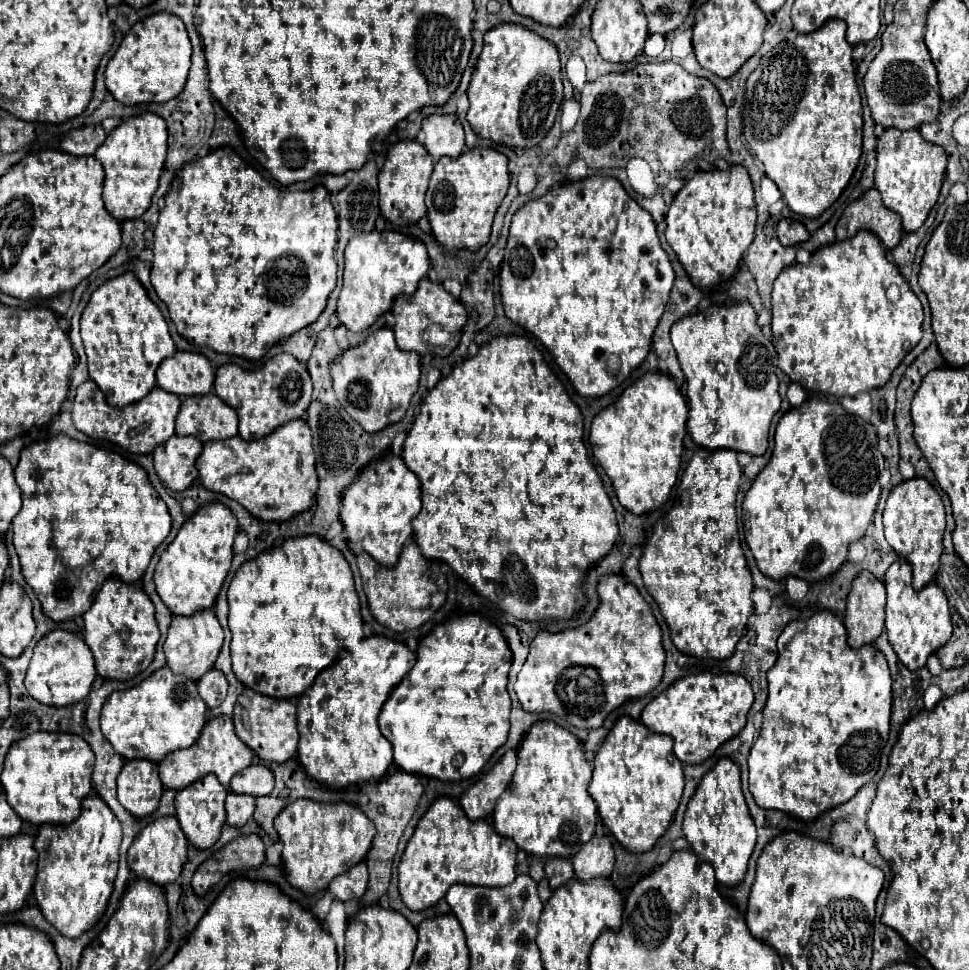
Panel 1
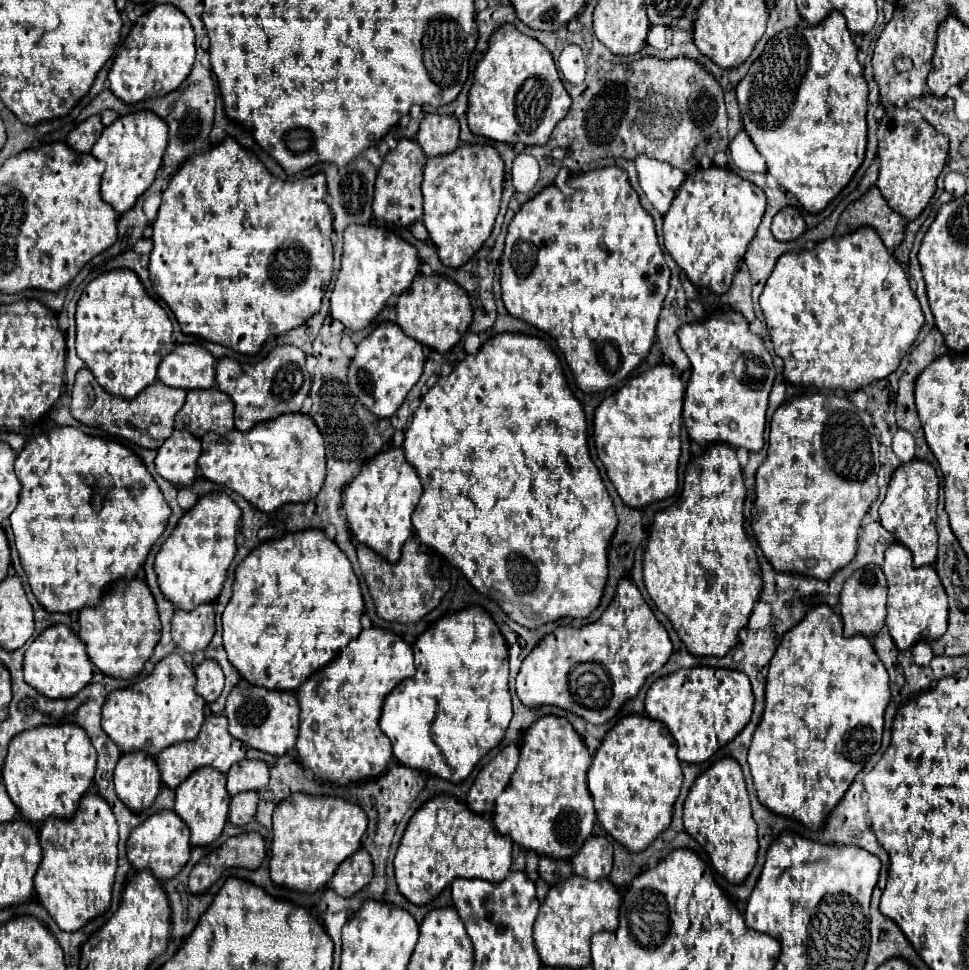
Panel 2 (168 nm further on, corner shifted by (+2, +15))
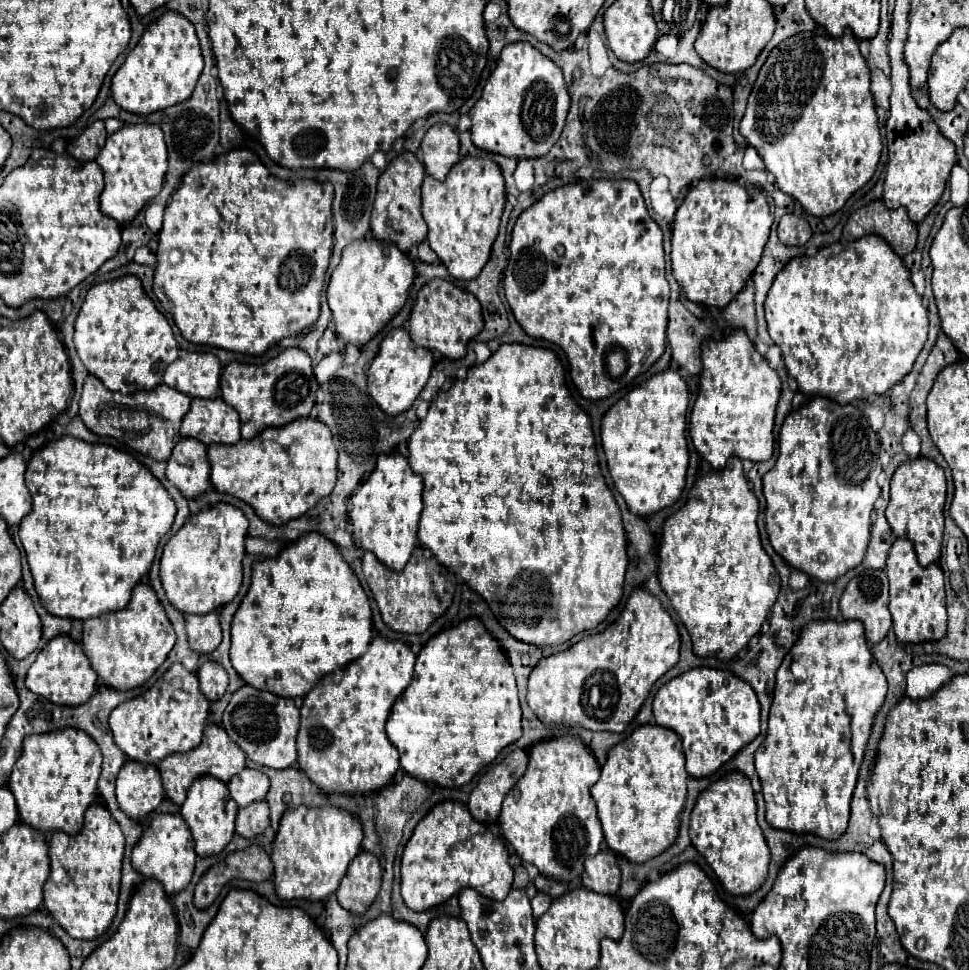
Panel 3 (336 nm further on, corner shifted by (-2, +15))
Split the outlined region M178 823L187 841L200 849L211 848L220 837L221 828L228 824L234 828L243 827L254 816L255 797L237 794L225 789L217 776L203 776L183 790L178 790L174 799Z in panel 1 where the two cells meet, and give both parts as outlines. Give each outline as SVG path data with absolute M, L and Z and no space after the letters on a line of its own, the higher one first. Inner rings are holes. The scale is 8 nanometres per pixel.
M203 776L183 790L178 790L174 799L174 806L178 823L184 832L187 841L200 849L211 848L220 837L221 828L226 824L224 802L228 793L217 776Z
M228 791L224 808L226 824L234 828L243 827L254 816L255 797Z

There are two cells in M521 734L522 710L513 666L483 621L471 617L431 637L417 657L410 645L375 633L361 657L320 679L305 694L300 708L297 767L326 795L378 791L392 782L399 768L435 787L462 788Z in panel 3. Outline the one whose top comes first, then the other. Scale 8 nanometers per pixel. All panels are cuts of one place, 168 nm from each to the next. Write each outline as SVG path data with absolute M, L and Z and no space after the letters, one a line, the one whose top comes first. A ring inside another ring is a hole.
M478 617L440 631L416 657L411 684L396 699L385 724L387 736L400 756L400 769L440 788L462 788L477 771L497 758L503 748L521 738L522 710L518 686L507 654Z
M375 633L365 653L344 667L327 673L303 698L300 708L300 727L296 737L297 767L326 795L370 792L383 789L394 779L400 768L400 756L387 736L385 724L391 708L409 687L414 675L416 656L410 645L391 640Z

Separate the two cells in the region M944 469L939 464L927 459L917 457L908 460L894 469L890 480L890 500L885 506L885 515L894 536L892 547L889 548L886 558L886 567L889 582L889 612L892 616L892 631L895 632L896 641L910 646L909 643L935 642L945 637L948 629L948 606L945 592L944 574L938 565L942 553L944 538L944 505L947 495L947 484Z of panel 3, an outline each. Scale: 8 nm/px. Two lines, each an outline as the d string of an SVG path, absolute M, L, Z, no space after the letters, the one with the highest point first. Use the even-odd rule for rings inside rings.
M920 456L894 469L890 480L890 500L885 506L887 522L894 536L912 541L921 566L938 564L945 540L943 506L947 484L943 470L932 459Z
M898 538L889 548L886 567L889 582L889 612L892 616L892 631L896 641L909 643L935 642L945 637L948 629L948 606L944 574L941 567L933 563L921 566L911 540Z

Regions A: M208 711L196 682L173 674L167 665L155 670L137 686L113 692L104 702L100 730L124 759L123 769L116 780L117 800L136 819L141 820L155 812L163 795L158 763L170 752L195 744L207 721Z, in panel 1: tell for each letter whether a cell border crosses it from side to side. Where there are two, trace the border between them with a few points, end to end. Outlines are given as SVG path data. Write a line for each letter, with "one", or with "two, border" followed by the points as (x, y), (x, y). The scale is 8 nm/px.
A: two, border (124, 761), (133, 758), (144, 758), (157, 763)

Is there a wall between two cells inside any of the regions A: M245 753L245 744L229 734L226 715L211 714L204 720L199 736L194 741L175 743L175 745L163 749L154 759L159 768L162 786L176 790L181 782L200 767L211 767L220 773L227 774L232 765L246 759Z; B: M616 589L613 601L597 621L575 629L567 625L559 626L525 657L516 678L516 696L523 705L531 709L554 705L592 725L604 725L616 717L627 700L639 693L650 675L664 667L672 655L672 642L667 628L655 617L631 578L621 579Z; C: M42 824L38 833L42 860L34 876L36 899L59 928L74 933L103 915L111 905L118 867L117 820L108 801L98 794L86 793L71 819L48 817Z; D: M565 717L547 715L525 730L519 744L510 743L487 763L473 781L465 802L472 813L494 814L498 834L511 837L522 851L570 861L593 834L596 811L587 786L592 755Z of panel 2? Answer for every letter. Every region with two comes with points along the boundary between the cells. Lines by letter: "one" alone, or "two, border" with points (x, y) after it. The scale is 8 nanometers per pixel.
A: one
B: one
C: one
D: two, border (519, 744), (519, 757), (516, 767), (512, 772), (510, 780), (496, 797), (493, 812)

